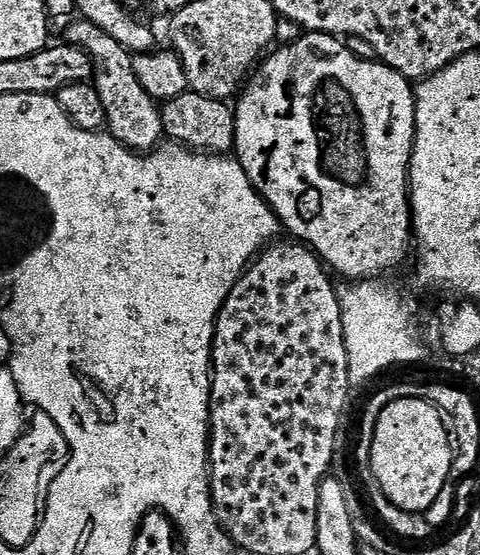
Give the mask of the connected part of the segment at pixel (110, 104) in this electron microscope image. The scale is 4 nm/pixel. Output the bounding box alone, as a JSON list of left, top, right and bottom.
[67,19,165,154]

